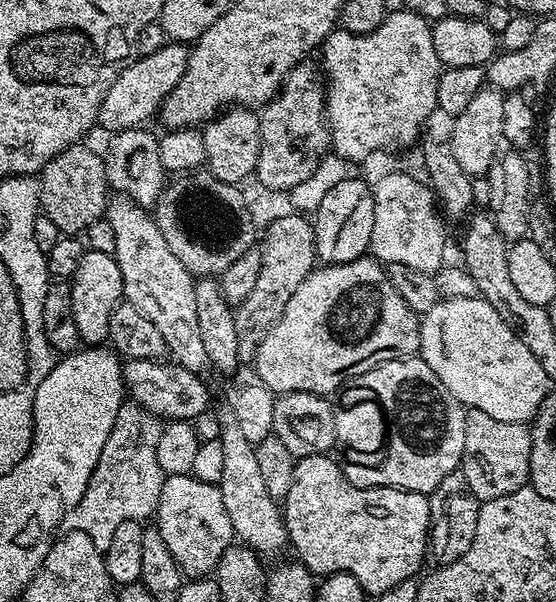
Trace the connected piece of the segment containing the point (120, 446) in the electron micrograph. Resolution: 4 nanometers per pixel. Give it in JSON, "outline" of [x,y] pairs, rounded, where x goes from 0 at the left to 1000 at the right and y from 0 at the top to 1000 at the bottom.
{"outline":[[[227,668],[216,676],[209,706],[198,728],[191,728],[191,741],[183,741],[183,761],[176,761],[176,774],[169,774],[169,787],[162,794],[162,807],[155,807],[155,821],[147,821],[147,834],[140,834],[140,841],[133,841],[133,847],[119,854],[113,875],[121,882],[156,887],[173,912],[187,919],[191,907],[198,907],[205,894],[205,880],[212,880],[219,867],[259,867],[264,865],[264,857],[268,862],[279,852],[299,796],[291,774],[284,774],[281,752],[290,713],[288,693],[270,688],[254,671]]]}

